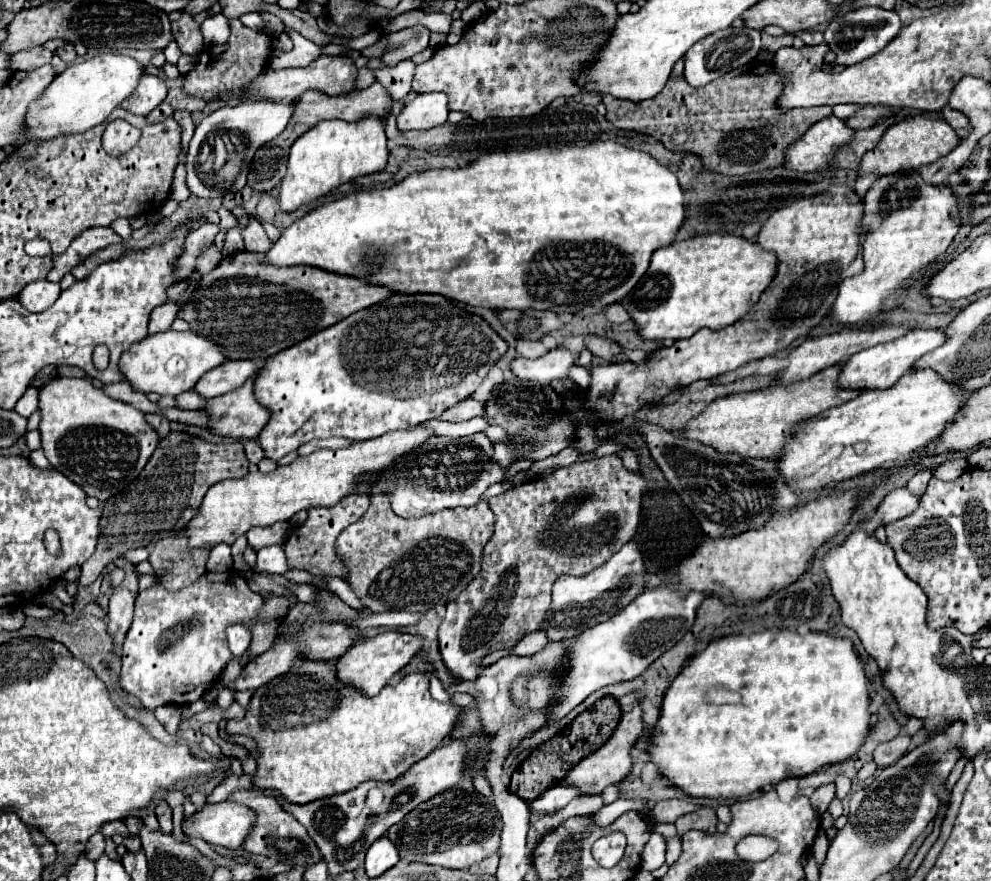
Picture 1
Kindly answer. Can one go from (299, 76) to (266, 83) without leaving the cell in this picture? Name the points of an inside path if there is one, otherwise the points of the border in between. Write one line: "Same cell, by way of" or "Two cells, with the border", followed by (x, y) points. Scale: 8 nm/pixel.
Same cell, by way of (282, 82)

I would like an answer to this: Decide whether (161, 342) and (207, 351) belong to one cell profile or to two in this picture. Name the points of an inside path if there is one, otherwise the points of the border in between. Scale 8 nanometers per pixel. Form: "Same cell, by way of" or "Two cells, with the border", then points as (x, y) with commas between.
Same cell, by way of (184, 343)

